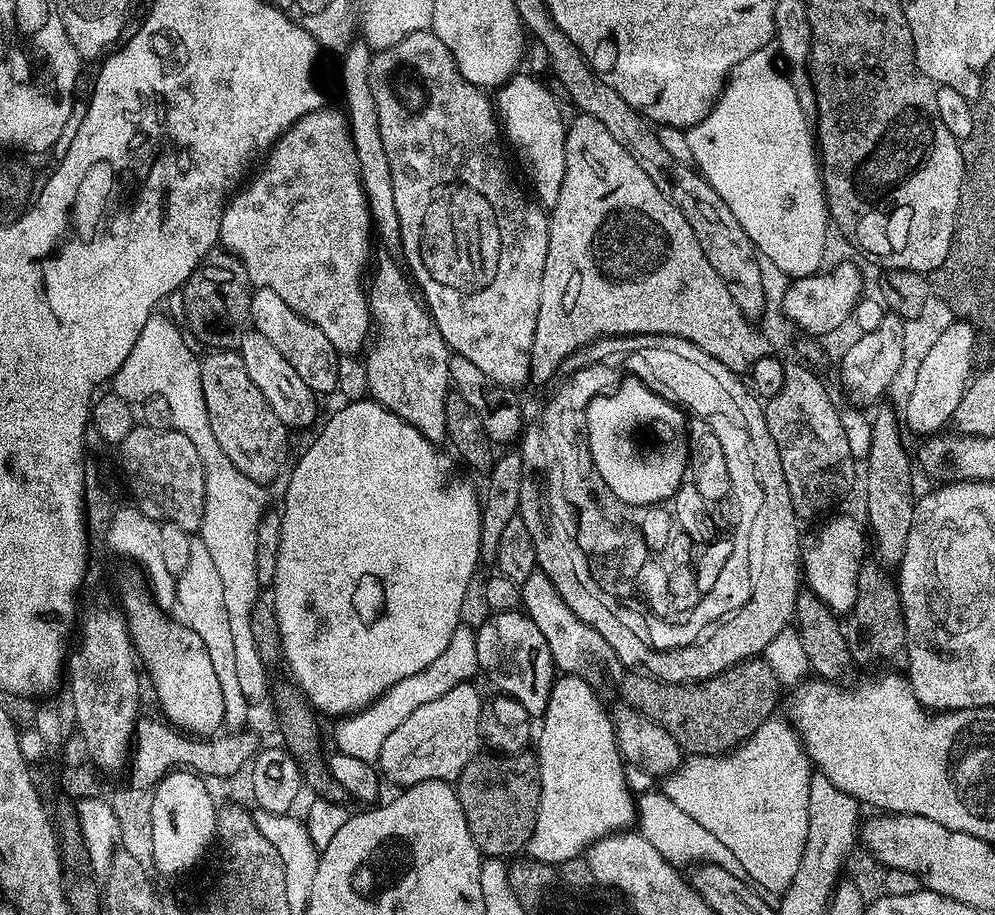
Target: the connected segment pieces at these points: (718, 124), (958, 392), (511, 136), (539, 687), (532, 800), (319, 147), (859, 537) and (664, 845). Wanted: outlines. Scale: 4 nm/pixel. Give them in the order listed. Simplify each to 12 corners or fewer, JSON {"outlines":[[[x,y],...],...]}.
{"outlines":[[[775,43],[686,133],[757,253],[819,273],[830,229],[809,117]],[[953,319],[924,352],[906,428],[936,434],[973,379],[976,329]],[[532,74],[495,89],[503,139],[551,210],[566,178],[566,116]],[[520,610],[475,629],[480,672],[543,717],[554,661]],[[530,752],[477,755],[454,787],[488,858],[527,845],[541,796]],[[347,115],[290,125],[219,247],[337,353],[370,336]],[[852,516],[803,533],[807,591],[847,614],[866,563],[866,528]],[[663,790],[639,793],[640,836],[672,864],[741,875],[738,858]]]}

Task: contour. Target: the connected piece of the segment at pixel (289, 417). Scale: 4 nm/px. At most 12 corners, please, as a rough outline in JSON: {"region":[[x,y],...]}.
{"region":[[262,333],[238,351],[288,429],[315,422],[317,393]]}

